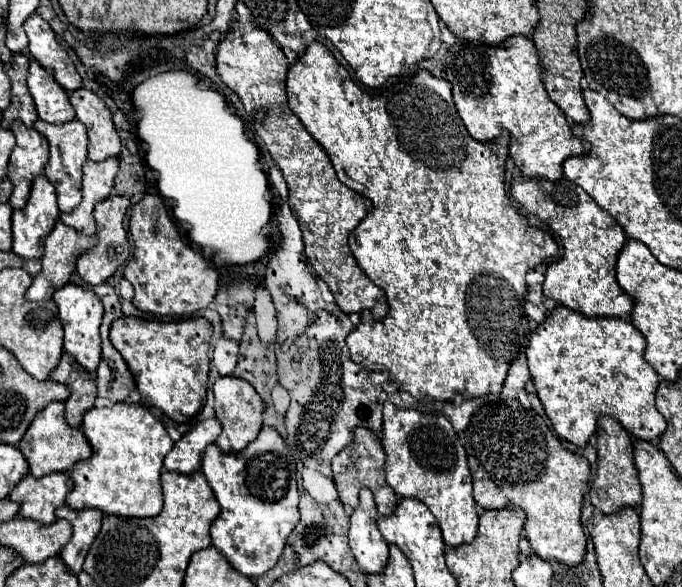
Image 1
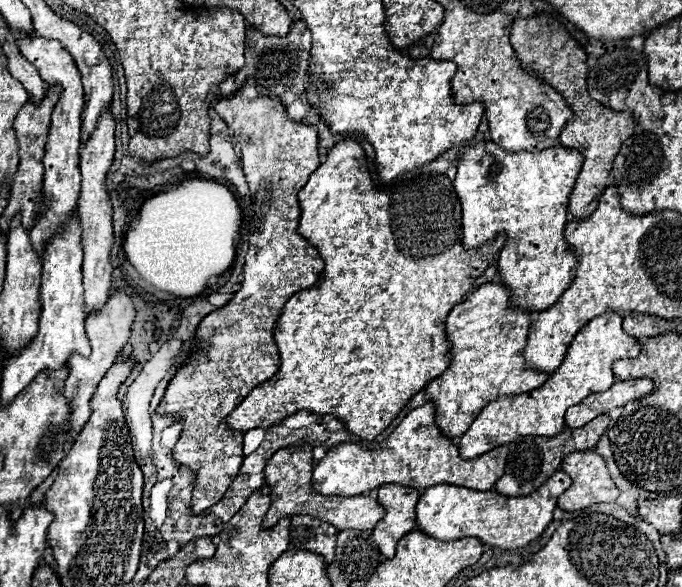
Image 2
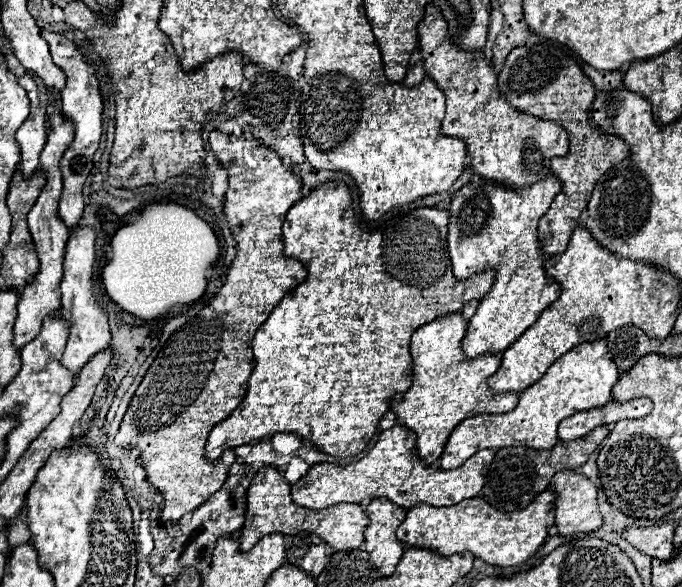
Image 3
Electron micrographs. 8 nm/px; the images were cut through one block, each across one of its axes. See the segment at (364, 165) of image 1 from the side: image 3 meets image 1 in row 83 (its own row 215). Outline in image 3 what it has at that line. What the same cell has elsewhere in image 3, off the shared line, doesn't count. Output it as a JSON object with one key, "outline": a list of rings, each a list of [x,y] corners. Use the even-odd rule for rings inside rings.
{"outline":[[[326,182],[324,186],[314,188],[306,198],[298,200],[286,214],[286,220],[284,220],[284,226],[282,226],[282,242],[284,242],[284,256],[300,260],[306,266],[308,276],[298,288],[294,288],[290,294],[286,294],[280,300],[280,304],[272,310],[268,320],[254,334],[252,350],[254,350],[256,368],[252,370],[252,374],[248,378],[248,392],[246,392],[242,404],[224,422],[218,422],[212,428],[212,432],[208,436],[208,444],[204,448],[204,456],[208,460],[218,460],[222,456],[222,452],[228,450],[228,448],[250,444],[254,440],[272,438],[274,434],[280,434],[280,432],[298,434],[304,444],[312,444],[316,450],[320,450],[324,454],[330,454],[334,458],[348,458],[348,456],[356,456],[358,452],[362,452],[366,448],[366,444],[370,442],[370,438],[374,436],[380,418],[390,410],[390,398],[394,394],[406,392],[410,388],[410,382],[412,382],[412,372],[410,372],[412,370],[412,360],[410,360],[410,352],[408,352],[410,336],[420,326],[436,320],[438,316],[460,312],[468,302],[484,298],[492,288],[494,276],[490,274],[490,270],[486,270],[482,274],[476,274],[474,278],[468,278],[466,282],[458,282],[454,278],[454,274],[450,270],[450,256],[448,256],[448,250],[446,250],[446,224],[448,224],[448,212],[446,210],[418,208],[418,210],[402,210],[402,212],[394,214],[390,220],[384,222],[384,232],[380,232],[380,230],[362,230],[352,207],[352,192],[344,182]]]}

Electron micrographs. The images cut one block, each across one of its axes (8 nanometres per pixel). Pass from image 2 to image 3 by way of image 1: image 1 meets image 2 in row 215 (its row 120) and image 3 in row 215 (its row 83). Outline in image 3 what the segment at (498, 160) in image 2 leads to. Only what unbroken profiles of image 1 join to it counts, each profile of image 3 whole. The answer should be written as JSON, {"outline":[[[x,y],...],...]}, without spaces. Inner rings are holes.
{"outline":[[[474,174],[470,184],[462,186],[452,198],[448,208],[448,254],[454,276],[466,280],[482,270],[494,270],[492,290],[478,304],[462,340],[466,358],[472,360],[504,352],[538,320],[542,310],[560,296],[556,282],[546,278],[544,256],[536,238],[538,220],[548,212],[558,192],[560,182],[552,174],[522,190],[486,182]]]}

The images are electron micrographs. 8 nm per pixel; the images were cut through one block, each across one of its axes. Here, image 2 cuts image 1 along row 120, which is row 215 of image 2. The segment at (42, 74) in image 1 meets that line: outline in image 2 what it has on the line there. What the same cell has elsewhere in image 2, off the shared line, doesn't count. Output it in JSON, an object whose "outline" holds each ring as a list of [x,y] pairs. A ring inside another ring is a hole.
{"outline":[[[30,34],[30,36],[22,36],[16,40],[20,52],[38,68],[42,80],[46,84],[58,84],[62,88],[60,98],[54,106],[52,112],[52,124],[50,124],[50,132],[48,132],[48,140],[46,140],[46,152],[44,152],[44,190],[46,196],[50,196],[48,202],[48,210],[44,212],[44,216],[36,222],[36,226],[32,228],[32,244],[38,252],[38,256],[42,256],[44,252],[44,244],[50,236],[54,236],[62,222],[66,222],[70,218],[70,212],[76,206],[78,200],[78,192],[80,192],[80,158],[78,158],[78,150],[82,146],[80,142],[80,116],[84,110],[84,90],[82,90],[82,82],[80,82],[80,72],[76,68],[74,58],[70,56],[68,50],[64,50],[64,46],[60,46],[58,40],[48,40],[42,38],[38,34]]]}

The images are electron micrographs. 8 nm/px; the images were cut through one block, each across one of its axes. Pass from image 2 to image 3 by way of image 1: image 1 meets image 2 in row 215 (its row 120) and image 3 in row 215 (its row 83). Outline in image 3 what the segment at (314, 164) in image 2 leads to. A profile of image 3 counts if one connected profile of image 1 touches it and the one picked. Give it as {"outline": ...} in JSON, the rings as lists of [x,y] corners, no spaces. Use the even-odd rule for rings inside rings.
{"outline":[[[210,132],[210,150],[218,158],[220,166],[228,172],[228,192],[224,196],[224,218],[236,240],[236,258],[232,260],[226,282],[214,296],[214,300],[200,310],[190,322],[180,326],[164,344],[146,376],[142,378],[134,398],[128,404],[120,430],[114,438],[114,446],[140,450],[140,460],[146,470],[146,480],[164,496],[160,522],[178,522],[186,512],[194,512],[214,492],[222,488],[228,478],[228,468],[235,462],[235,454],[227,452],[221,461],[210,462],[204,458],[204,446],[210,430],[230,416],[232,410],[246,396],[246,382],[252,374],[252,336],[266,322],[276,304],[296,286],[306,280],[306,268],[298,260],[286,258],[282,252],[282,222],[288,210],[302,198],[300,178],[286,170],[282,160],[274,156],[262,142],[246,136],[232,136],[224,132]]]}

